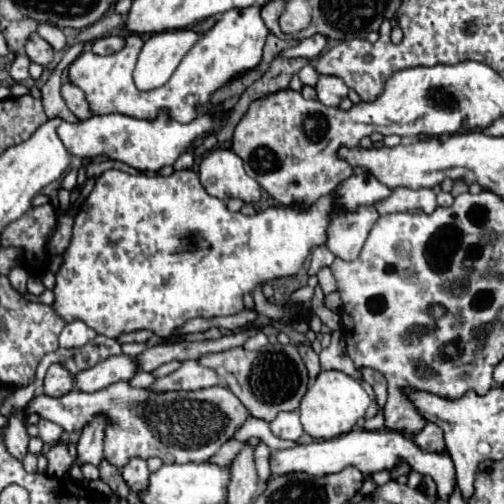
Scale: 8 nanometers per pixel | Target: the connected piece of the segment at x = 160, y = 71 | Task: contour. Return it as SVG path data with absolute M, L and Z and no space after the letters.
M189 27L151 35L145 41L137 59L135 67L137 89L151 91L165 85L165 81L169 81L181 59L201 39L201 35L203 33L197 33Z

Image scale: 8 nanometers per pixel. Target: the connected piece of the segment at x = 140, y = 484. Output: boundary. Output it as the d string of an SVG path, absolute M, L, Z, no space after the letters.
M133 457L127 461L127 465L121 471L123 471L123 479L129 485L131 493L141 495L141 489L145 489L145 481L149 479L147 463L141 457Z

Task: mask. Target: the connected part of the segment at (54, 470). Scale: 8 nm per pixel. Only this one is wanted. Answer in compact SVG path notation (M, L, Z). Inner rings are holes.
M57 443L49 449L47 459L49 459L49 467L47 467L47 475L59 475L59 473L67 473L69 471L69 451L67 451L67 443Z

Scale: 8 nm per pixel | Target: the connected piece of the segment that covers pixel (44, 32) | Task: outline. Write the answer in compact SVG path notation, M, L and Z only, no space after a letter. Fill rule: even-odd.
M39 23L39 29L37 33L55 49L55 51L61 51L65 45L67 45L67 39L63 35L63 31L55 25L49 25L49 23Z

